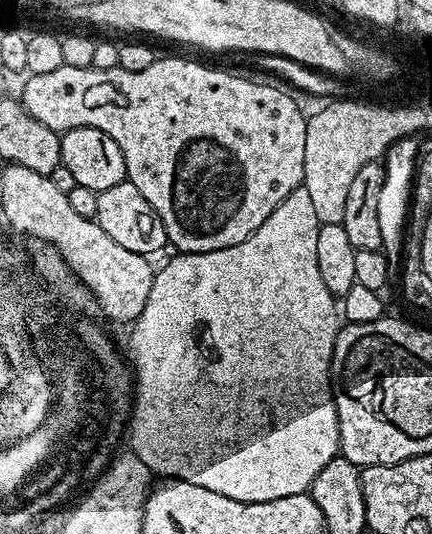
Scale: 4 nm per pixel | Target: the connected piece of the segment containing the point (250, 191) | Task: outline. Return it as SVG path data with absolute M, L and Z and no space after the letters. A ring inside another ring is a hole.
M165 56L154 58L151 66L147 70L135 70L128 72L116 67L111 70L99 70L95 67L80 68L79 66L69 66L64 64L59 66L59 70L50 70L48 74L32 74L29 81L21 88L19 102L35 118L35 122L43 122L51 130L58 134L70 132L72 128L94 128L103 130L115 142L119 142L119 150L123 150L125 159L125 171L128 180L133 183L135 190L151 202L155 214L163 222L165 233L178 253L182 252L210 252L211 250L223 250L227 246L239 246L251 234L271 218L271 214L276 208L280 208L285 199L293 192L302 187L305 179L305 163L303 154L307 146L307 119L306 113L301 113L301 108L284 92L281 88L276 88L273 84L256 84L253 80L248 80L245 76L236 76L233 72L224 72L221 68L208 68L205 64L200 64L197 60L184 60L181 56Z

